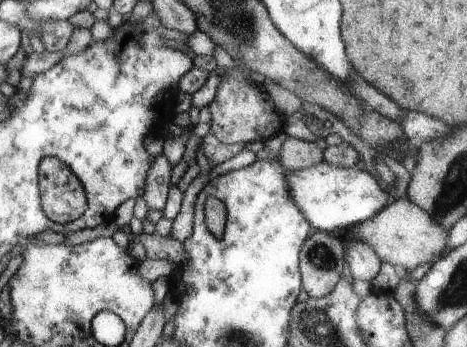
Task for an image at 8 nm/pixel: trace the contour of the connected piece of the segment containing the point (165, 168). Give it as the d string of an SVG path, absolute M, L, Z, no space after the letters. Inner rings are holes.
M158 154L148 172L144 200L149 210L163 210L168 198L172 164L166 155Z

